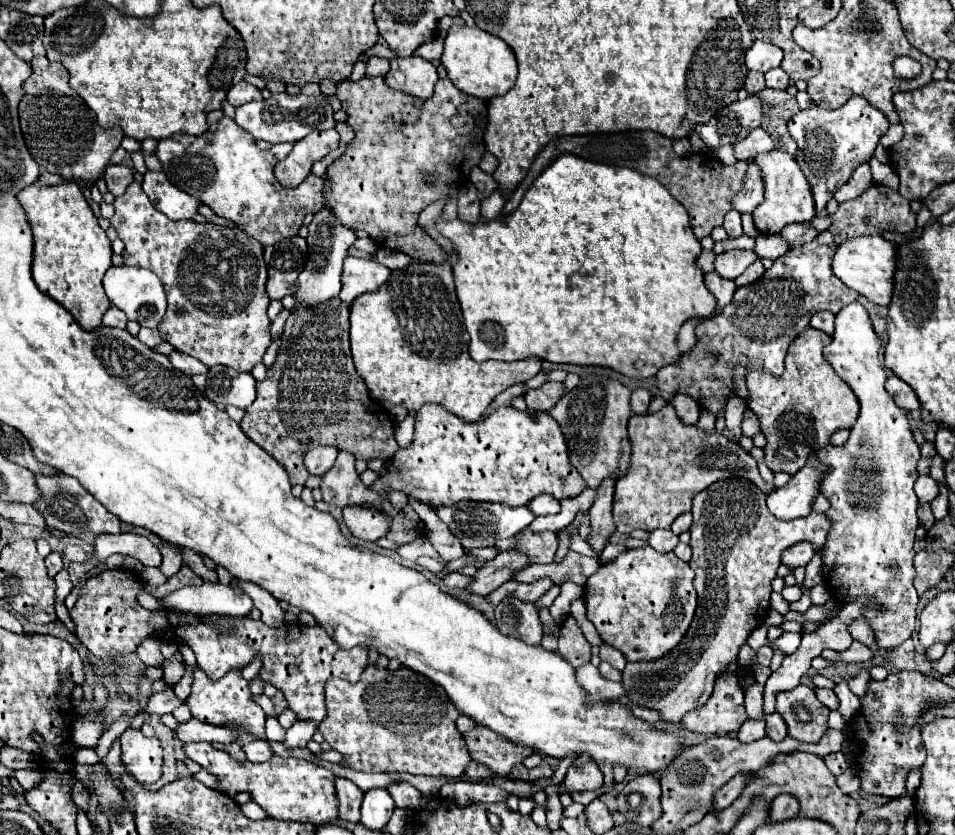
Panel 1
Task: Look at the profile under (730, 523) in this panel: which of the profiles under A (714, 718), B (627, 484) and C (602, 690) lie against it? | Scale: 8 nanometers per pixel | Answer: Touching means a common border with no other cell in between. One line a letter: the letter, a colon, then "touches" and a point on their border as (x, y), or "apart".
A: touches (708, 697)
B: touches (727, 478)
C: touches (624, 687)

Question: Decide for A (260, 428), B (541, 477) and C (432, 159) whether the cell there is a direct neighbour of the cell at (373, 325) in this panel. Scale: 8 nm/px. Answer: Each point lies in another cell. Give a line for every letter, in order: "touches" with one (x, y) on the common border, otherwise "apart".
A: touches (354, 363)
B: touches (449, 411)
C: touches (430, 261)

